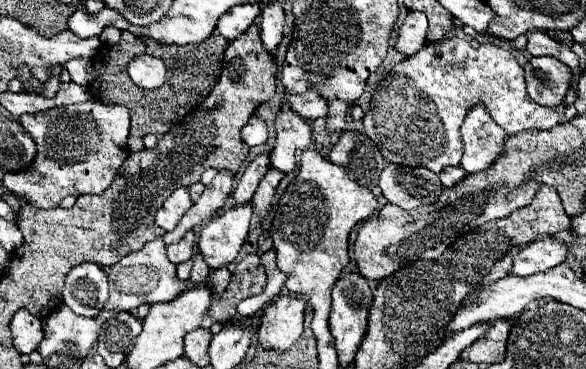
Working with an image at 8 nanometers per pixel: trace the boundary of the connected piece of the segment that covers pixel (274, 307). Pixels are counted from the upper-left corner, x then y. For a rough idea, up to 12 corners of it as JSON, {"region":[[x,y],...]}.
{"region":[[277,295],[261,313],[257,339],[285,351],[303,333],[305,299]]}

